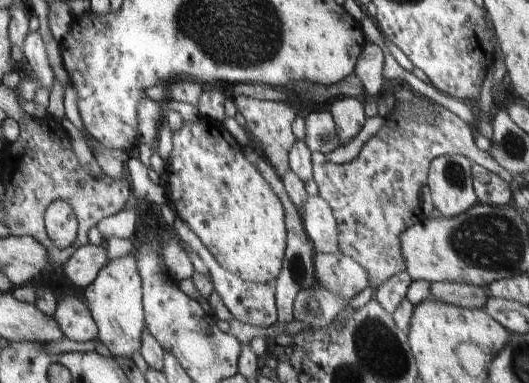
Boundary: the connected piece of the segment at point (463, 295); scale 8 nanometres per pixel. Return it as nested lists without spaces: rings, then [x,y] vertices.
[[[438,282],[431,285],[432,297],[437,301],[469,309],[484,309],[487,291],[481,286],[463,282]]]

